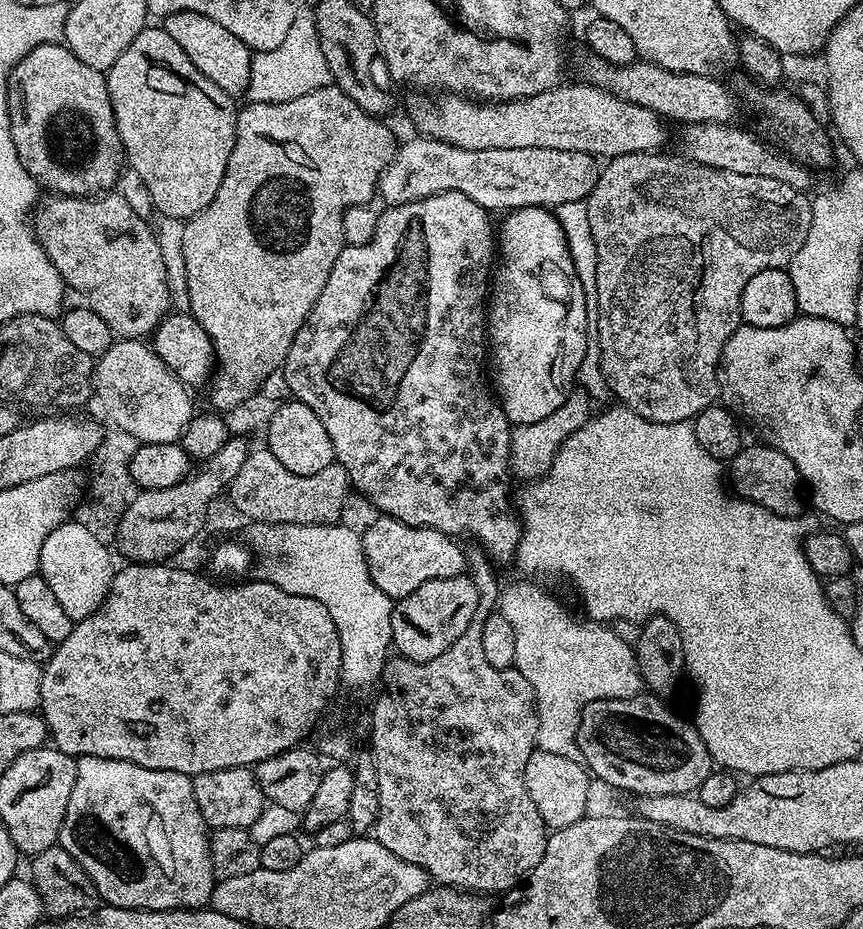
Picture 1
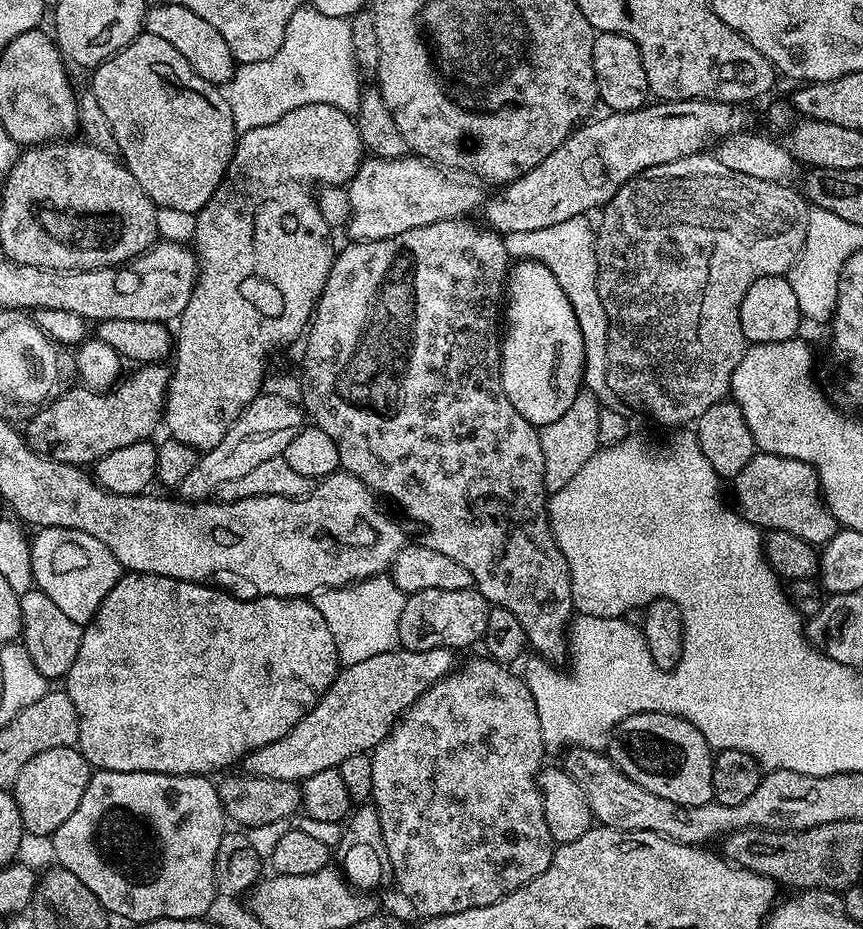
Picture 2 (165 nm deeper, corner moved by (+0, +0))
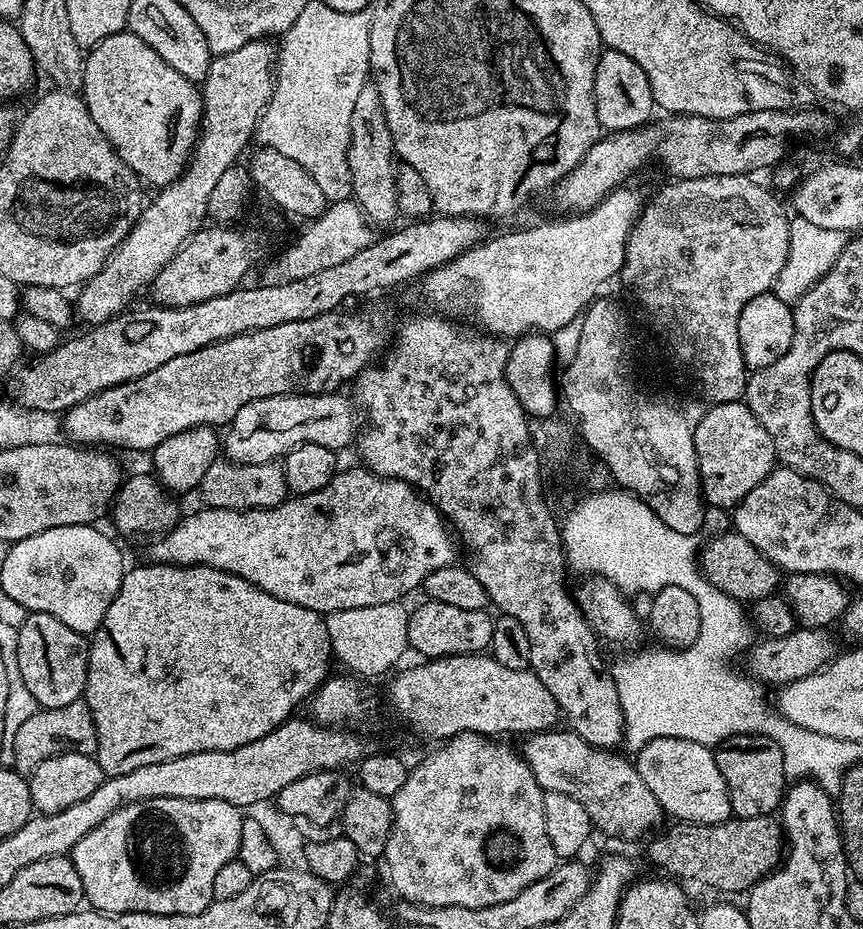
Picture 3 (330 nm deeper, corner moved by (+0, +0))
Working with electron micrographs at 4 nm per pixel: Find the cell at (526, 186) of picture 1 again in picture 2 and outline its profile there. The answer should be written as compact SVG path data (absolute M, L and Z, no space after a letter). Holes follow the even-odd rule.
M415 154L400 156L397 160L381 156L365 159L347 185L352 213L346 232L356 242L385 240L418 226L467 217L475 208L477 211L486 199L486 192L479 188L481 185L459 184L447 175L451 176L443 167Z

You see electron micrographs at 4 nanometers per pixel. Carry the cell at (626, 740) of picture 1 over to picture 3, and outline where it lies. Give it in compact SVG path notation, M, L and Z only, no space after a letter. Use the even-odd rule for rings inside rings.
M669 736L654 738L635 753L634 763L638 774L642 774L642 782L650 786L654 798L658 798L658 802L669 817L676 816L672 818L689 824L721 824L723 820L732 816L730 794L726 790L726 778L722 778L722 770L718 770L716 753L709 745L690 742L686 738L670 738Z

